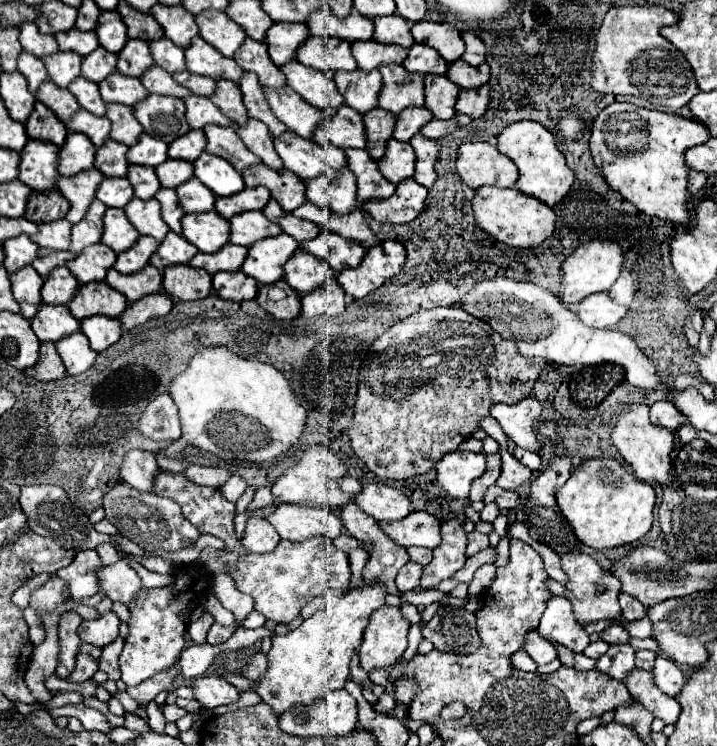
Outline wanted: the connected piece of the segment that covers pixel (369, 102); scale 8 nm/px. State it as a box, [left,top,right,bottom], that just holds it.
[334,70,382,114]

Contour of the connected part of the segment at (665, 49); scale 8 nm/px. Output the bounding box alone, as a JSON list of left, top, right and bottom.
[592,6,700,112]

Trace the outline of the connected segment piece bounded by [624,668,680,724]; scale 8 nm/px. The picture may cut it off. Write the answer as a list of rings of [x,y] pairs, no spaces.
[[[636,668],[632,670],[632,674],[628,674],[624,684],[632,694],[632,698],[642,706],[646,706],[656,718],[662,718],[666,724],[674,724],[678,720],[680,704],[672,696],[660,692],[654,686],[650,672]]]

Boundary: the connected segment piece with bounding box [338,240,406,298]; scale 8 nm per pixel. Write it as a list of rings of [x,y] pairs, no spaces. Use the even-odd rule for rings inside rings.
[[[386,240],[372,246],[358,268],[348,268],[338,274],[340,286],[354,298],[364,298],[380,288],[386,280],[400,272],[406,260],[406,250],[398,240]]]

